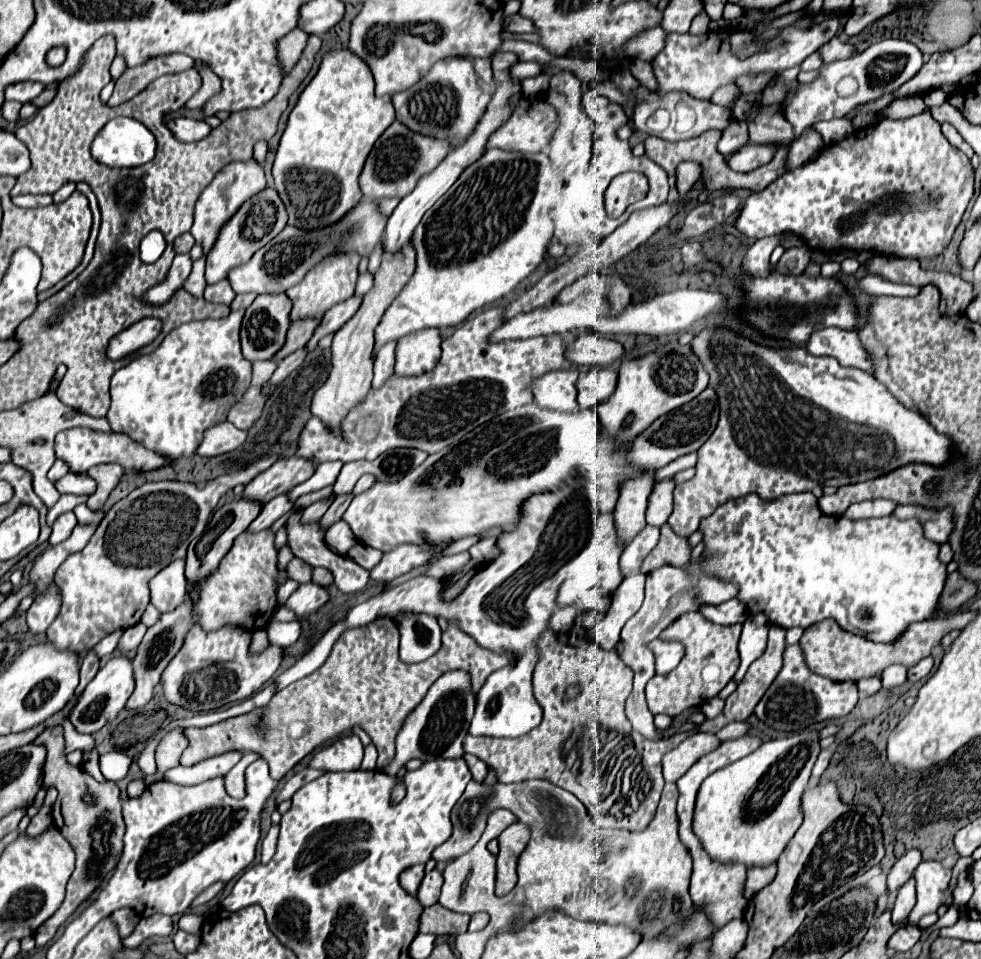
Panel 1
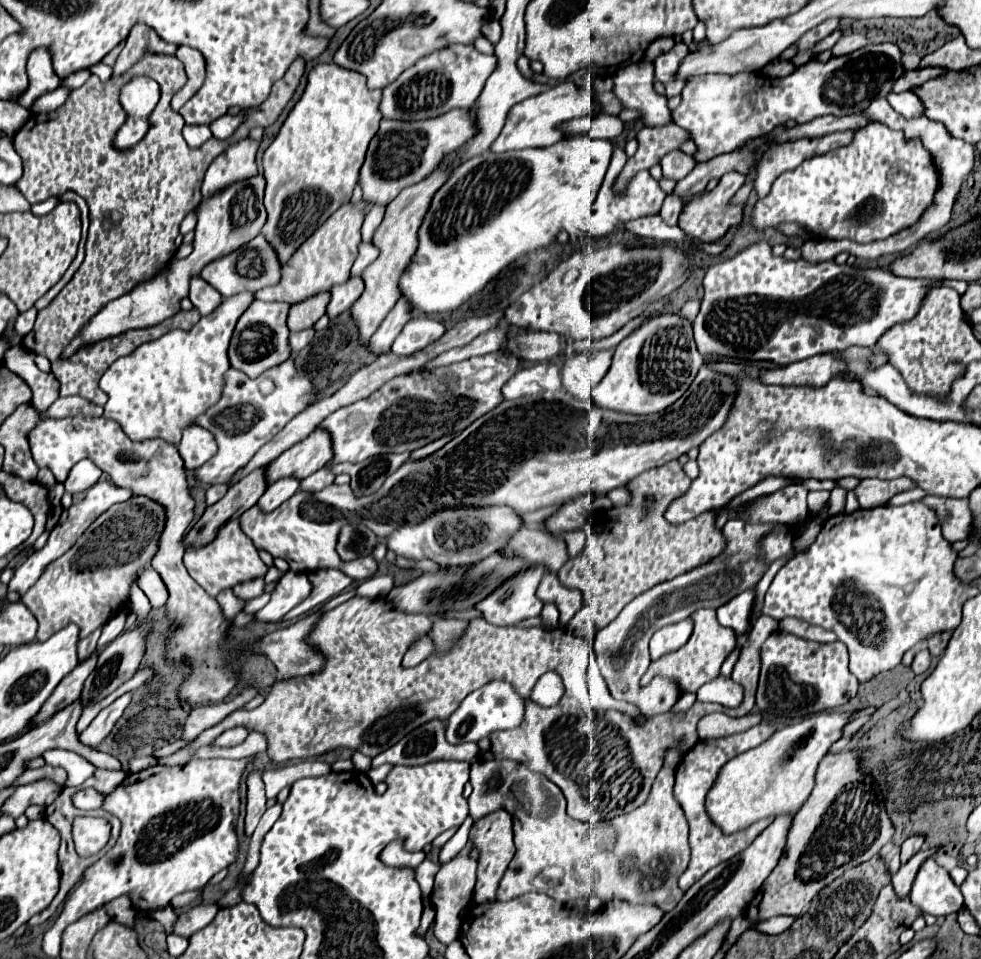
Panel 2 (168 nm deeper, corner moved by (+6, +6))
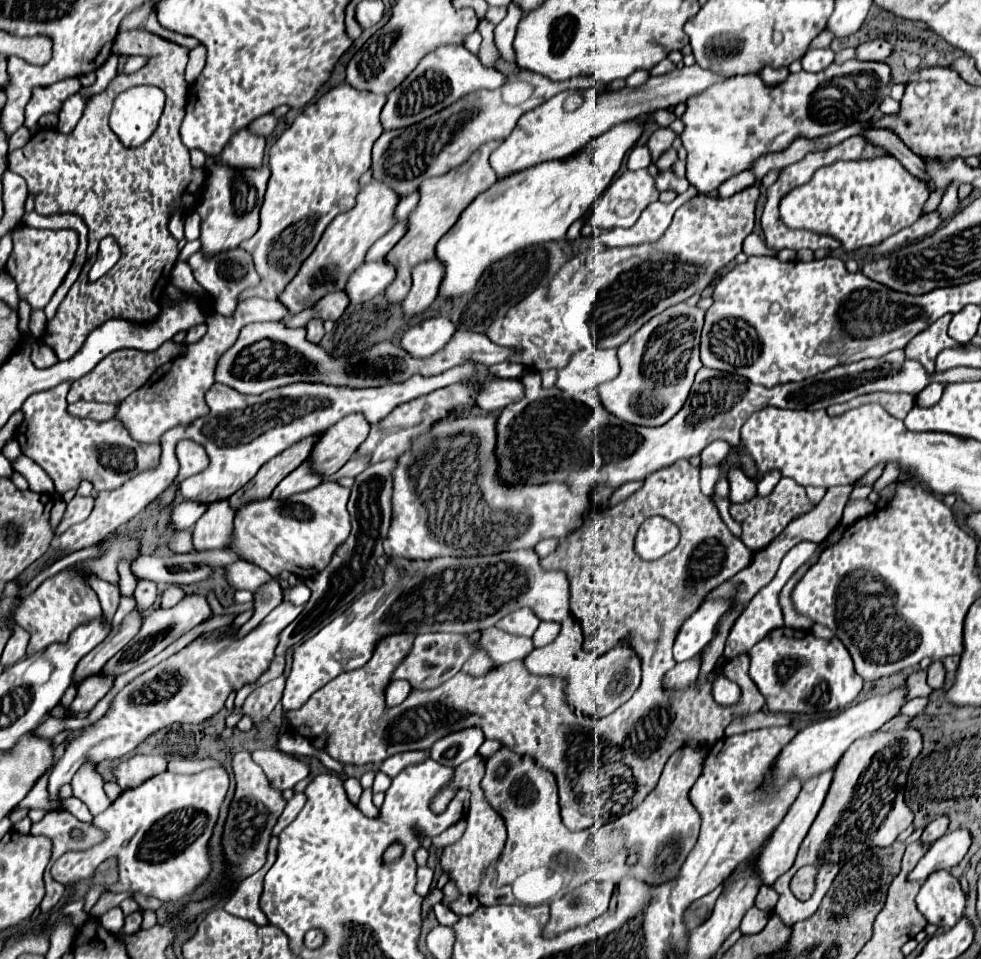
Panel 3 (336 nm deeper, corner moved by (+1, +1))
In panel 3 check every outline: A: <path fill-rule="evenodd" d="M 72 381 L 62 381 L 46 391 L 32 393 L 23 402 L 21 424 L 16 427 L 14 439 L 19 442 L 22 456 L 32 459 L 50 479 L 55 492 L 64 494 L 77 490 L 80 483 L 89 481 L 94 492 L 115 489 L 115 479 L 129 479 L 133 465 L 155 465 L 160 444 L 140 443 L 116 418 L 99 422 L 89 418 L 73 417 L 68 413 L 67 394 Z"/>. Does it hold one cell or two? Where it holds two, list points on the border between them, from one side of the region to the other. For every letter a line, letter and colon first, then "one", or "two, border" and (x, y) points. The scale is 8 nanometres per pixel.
A: one

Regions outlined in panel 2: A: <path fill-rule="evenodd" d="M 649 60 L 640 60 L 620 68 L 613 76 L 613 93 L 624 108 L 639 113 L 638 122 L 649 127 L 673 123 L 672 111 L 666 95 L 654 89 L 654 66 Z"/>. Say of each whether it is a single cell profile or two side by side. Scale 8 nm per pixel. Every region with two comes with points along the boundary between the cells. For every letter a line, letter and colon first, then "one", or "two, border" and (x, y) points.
A: one

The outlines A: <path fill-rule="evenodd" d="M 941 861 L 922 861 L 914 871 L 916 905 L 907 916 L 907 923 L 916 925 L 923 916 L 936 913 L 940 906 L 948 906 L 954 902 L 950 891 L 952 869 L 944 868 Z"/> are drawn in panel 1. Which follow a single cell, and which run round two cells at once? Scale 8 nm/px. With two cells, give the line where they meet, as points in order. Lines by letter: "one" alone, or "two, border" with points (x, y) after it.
A: one

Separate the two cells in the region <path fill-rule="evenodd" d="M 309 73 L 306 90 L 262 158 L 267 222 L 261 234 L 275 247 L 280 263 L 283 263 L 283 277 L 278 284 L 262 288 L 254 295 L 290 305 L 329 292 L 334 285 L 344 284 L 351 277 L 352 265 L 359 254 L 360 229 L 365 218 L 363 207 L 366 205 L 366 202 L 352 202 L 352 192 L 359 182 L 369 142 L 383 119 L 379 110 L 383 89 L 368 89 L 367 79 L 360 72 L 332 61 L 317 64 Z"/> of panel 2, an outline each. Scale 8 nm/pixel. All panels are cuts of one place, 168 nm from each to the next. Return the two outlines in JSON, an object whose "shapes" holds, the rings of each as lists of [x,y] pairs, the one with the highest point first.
{"shapes":[[[[332,61],[317,64],[309,73],[306,90],[262,158],[263,176],[266,179],[264,204],[267,222],[261,234],[275,247],[280,263],[288,262],[298,247],[338,208],[352,202],[352,192],[359,182],[369,142],[378,132],[383,119],[379,110],[383,89],[368,89],[367,79],[360,72],[343,68]]],[[[351,202],[341,206],[309,236],[288,262],[283,263],[283,277],[276,285],[254,293],[256,298],[276,299],[288,304],[299,304],[307,298],[329,292],[334,285],[344,284],[351,277],[351,268],[359,254],[363,207],[366,202]]]]}

